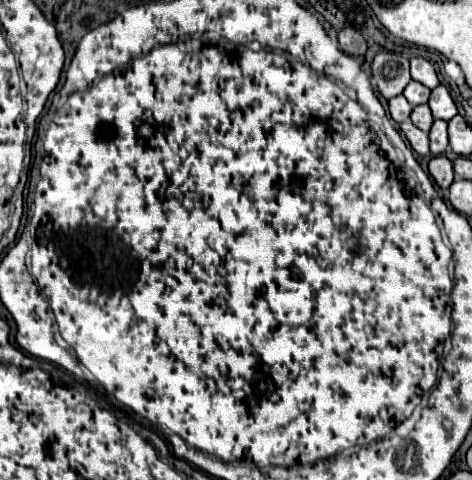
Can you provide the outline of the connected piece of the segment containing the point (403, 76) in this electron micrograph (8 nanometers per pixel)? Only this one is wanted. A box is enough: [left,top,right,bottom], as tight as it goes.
[372,51,412,99]

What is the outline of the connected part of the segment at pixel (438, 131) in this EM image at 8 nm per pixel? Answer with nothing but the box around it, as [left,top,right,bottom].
[428,119,448,155]

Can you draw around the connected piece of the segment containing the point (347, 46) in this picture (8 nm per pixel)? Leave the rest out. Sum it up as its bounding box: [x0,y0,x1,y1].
[338,29,366,57]

